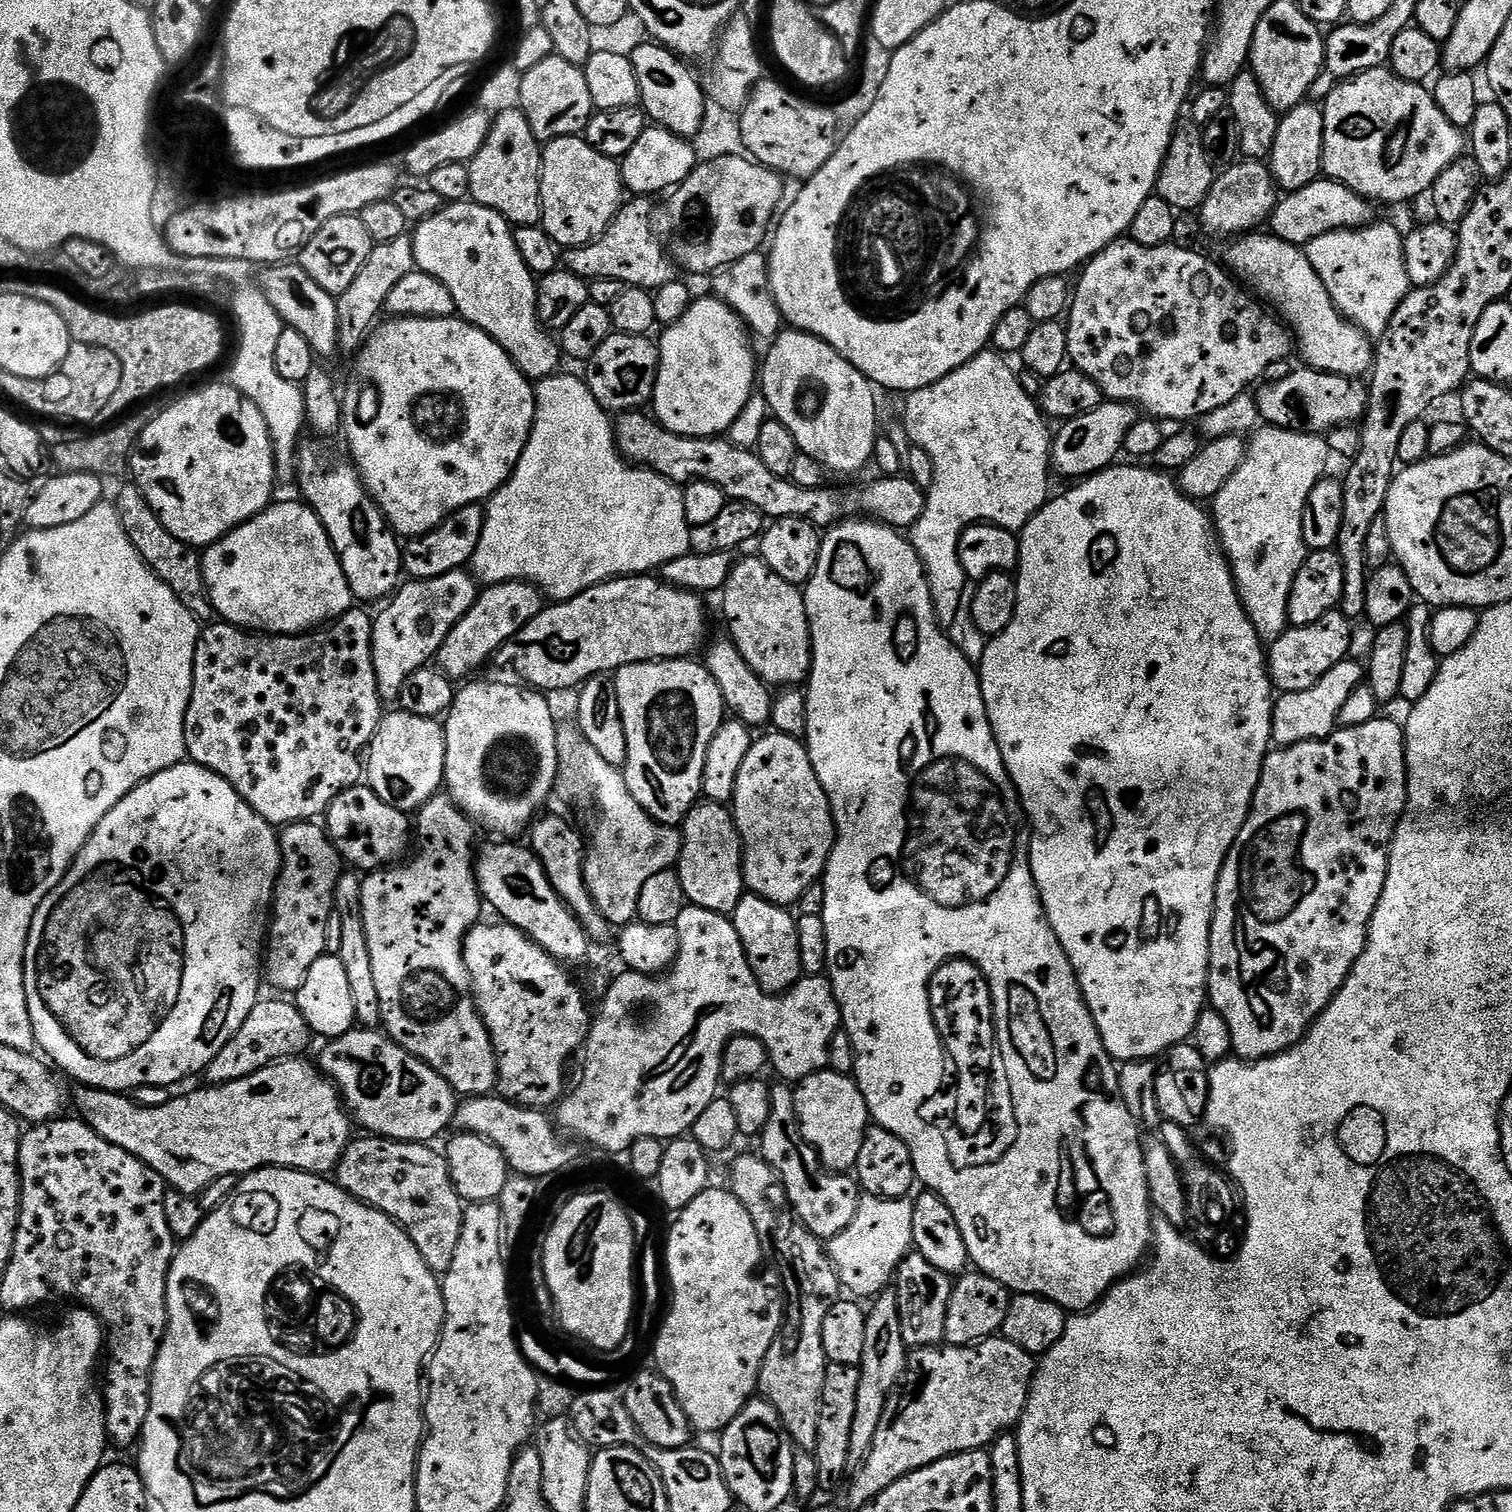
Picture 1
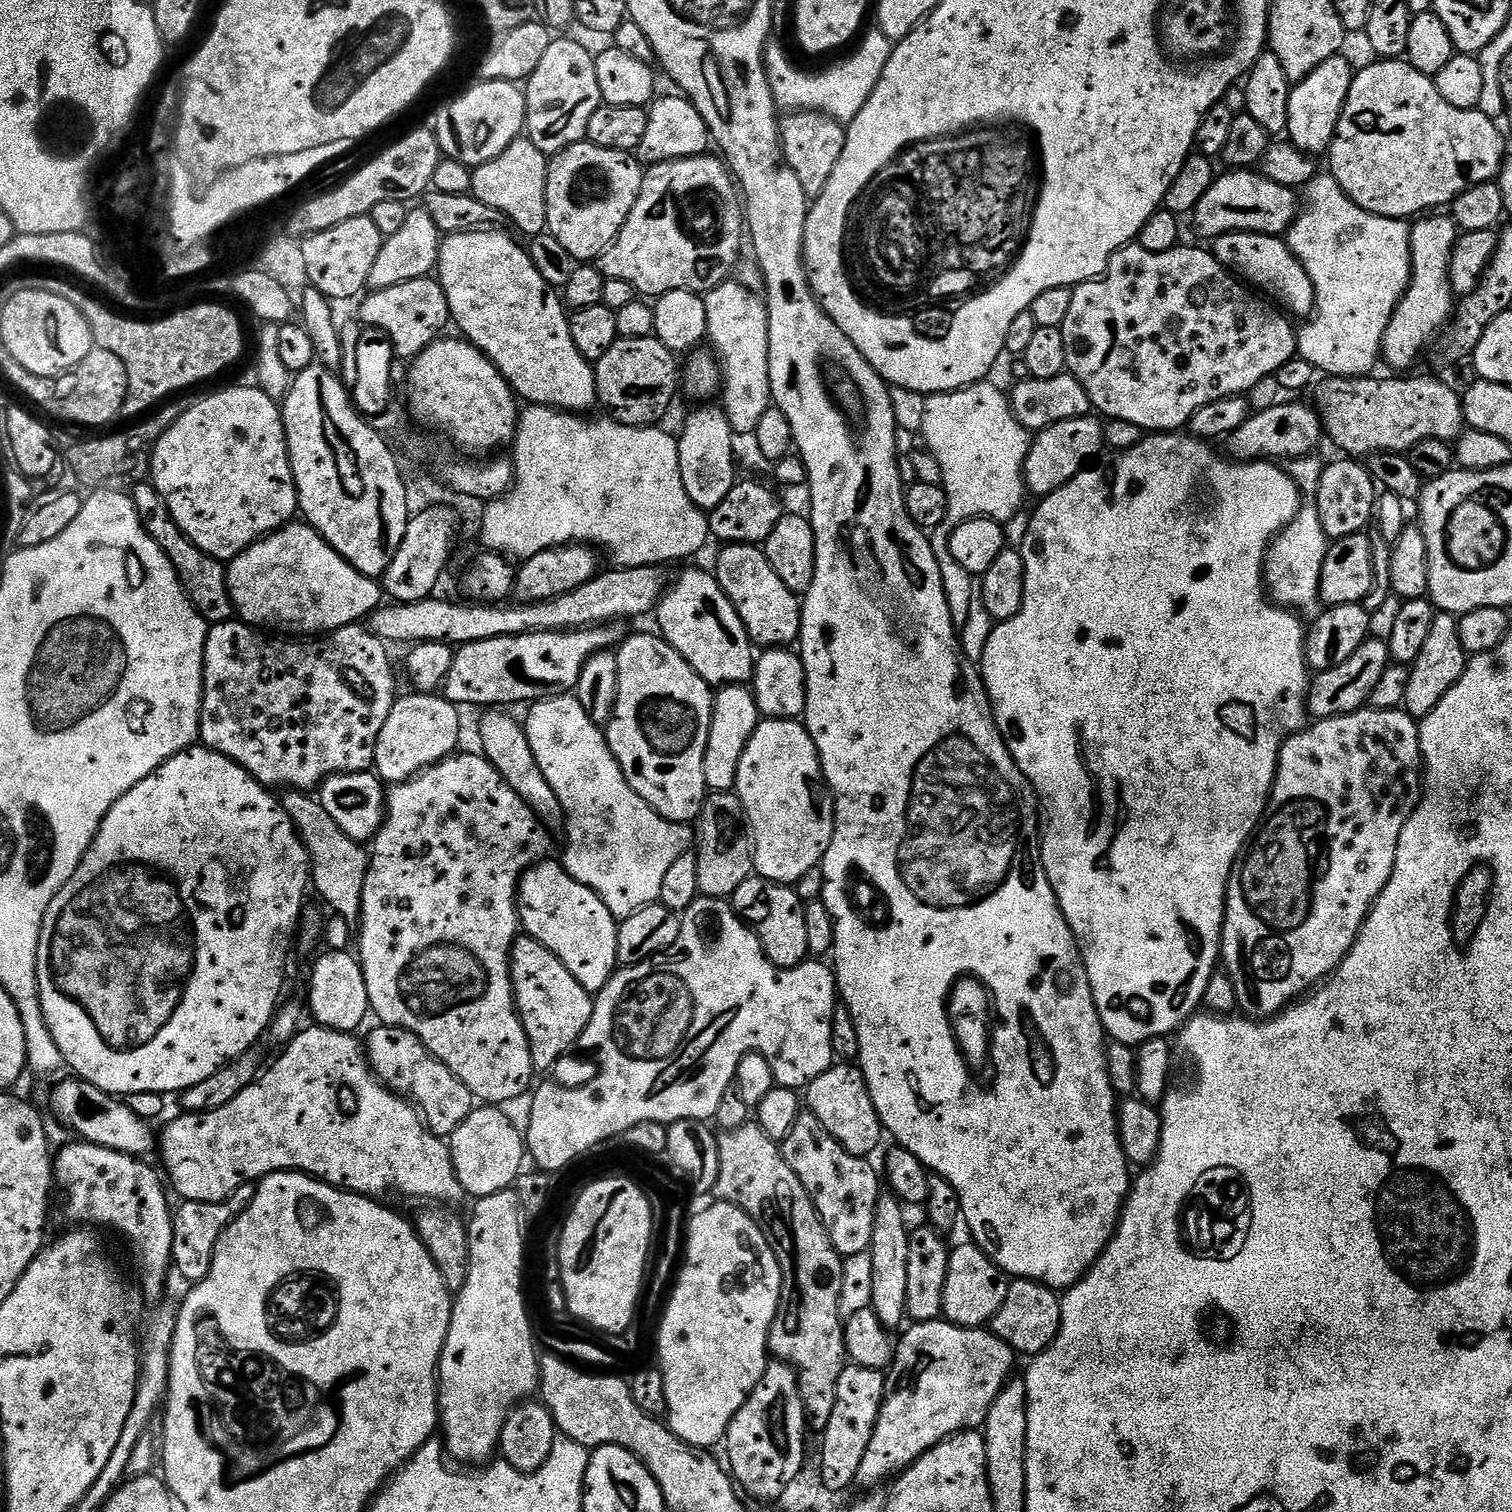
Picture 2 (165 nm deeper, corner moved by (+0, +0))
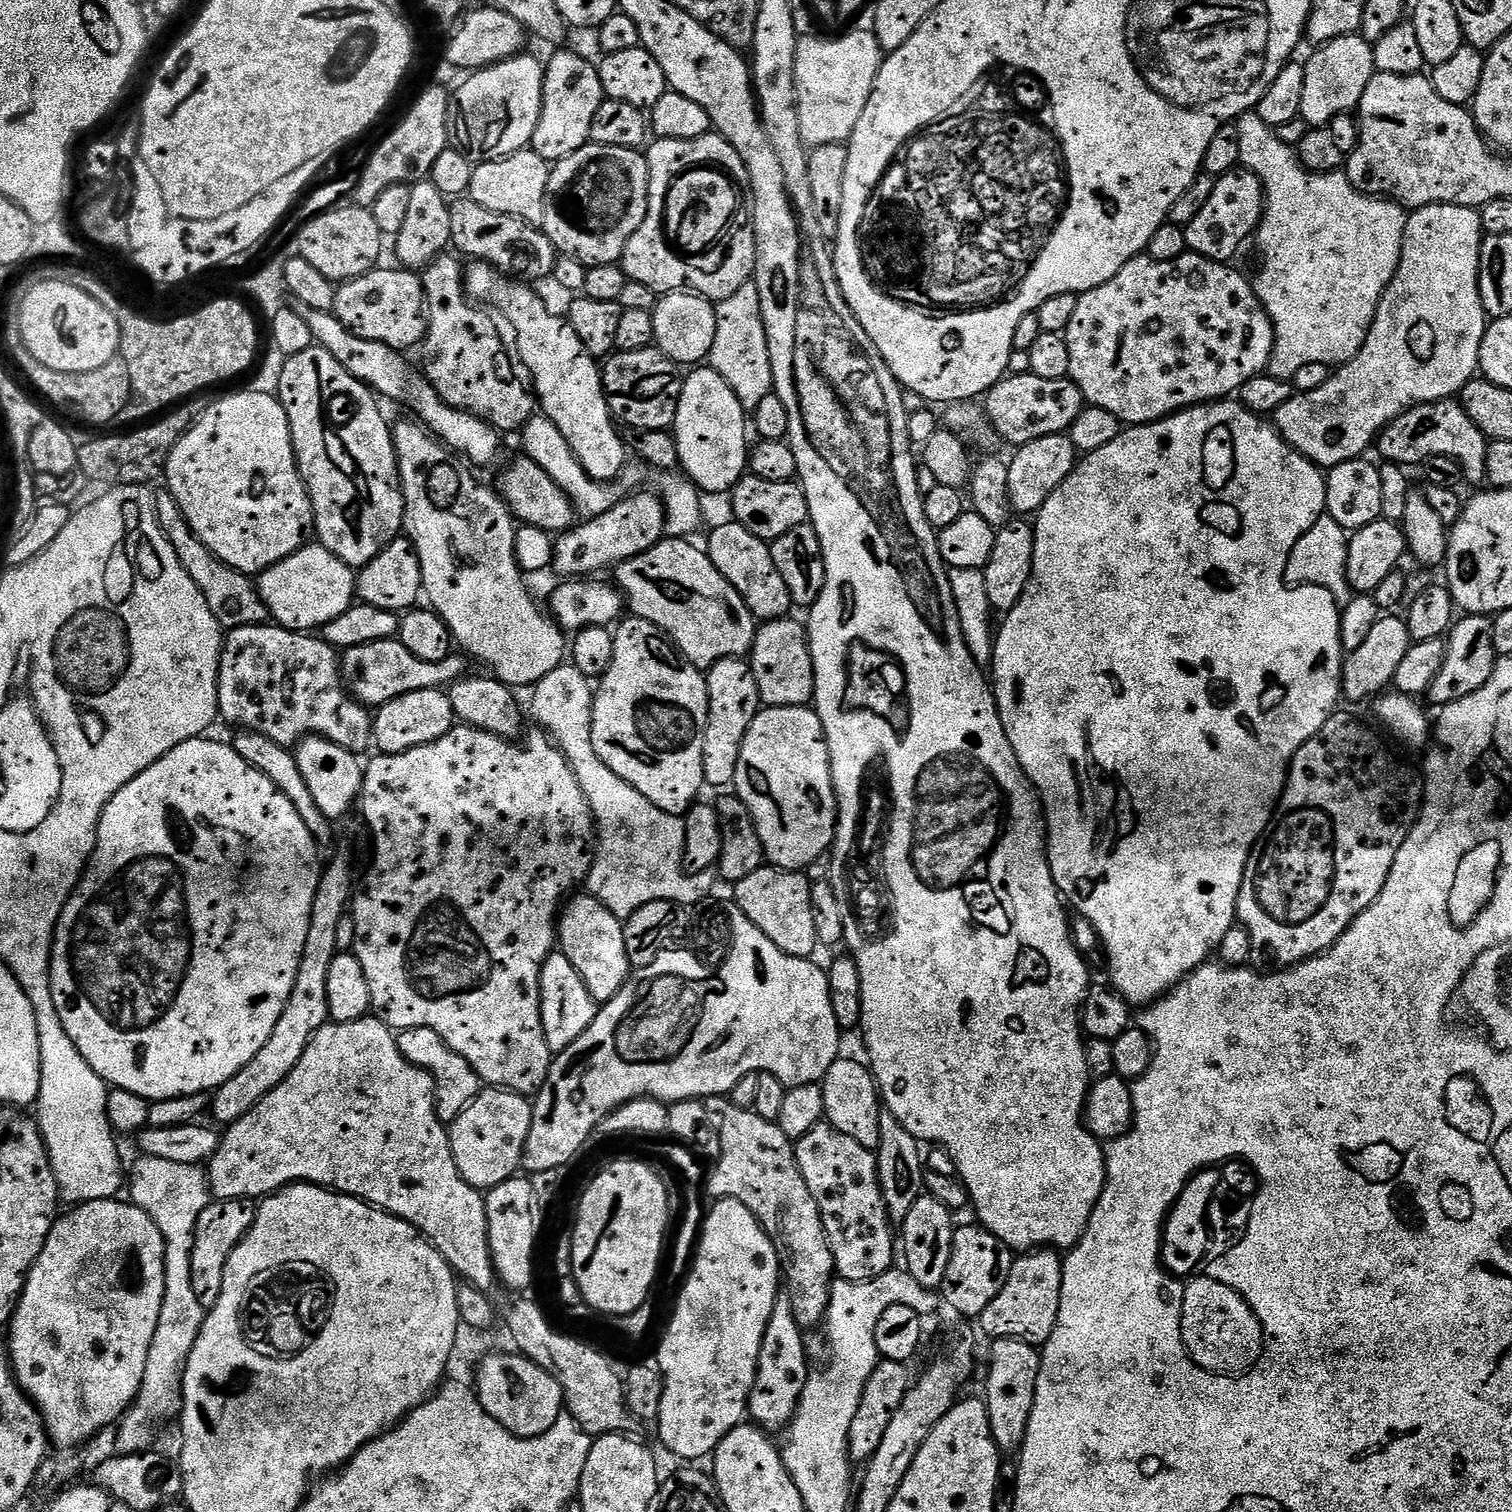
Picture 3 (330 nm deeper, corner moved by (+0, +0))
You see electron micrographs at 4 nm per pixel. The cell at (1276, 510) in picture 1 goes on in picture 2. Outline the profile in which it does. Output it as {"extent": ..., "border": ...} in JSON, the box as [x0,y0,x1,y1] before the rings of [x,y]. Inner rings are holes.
{"extent":[1264,455,1330,621],"border":[[[1319,455],[1302,456],[1293,459],[1286,470],[1308,499],[1301,503],[1296,517],[1272,539],[1268,553],[1264,555],[1264,587],[1272,603],[1299,614],[1305,621],[1317,620],[1326,610],[1320,597],[1322,582],[1322,562],[1326,562],[1330,543],[1326,530],[1322,530],[1322,518],[1318,518],[1318,506],[1315,497],[1322,471]]]}

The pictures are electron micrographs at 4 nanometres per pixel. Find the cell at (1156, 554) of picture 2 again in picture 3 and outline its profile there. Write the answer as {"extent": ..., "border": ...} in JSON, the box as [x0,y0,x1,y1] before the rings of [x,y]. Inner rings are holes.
{"extent":[990,398,1346,1006],"border":[[[1225,398],[1207,404],[1198,404],[1194,408],[1184,408],[1181,412],[1175,412],[1172,416],[1165,416],[1162,420],[1155,420],[1152,424],[1138,424],[1125,427],[1114,438],[1114,442],[1102,446],[1102,450],[1094,450],[1087,453],[1077,463],[1072,473],[1065,478],[1046,498],[1046,502],[1035,513],[1034,527],[1036,529],[1036,541],[1034,542],[1034,566],[1032,577],[1026,586],[1023,598],[1003,617],[1004,625],[999,625],[994,636],[992,646],[992,662],[990,665],[990,683],[992,691],[996,694],[998,714],[1002,718],[1002,726],[1006,730],[1006,738],[1010,738],[1010,746],[1014,746],[1014,754],[1018,754],[1018,762],[1022,770],[1032,780],[1032,785],[1040,794],[1043,815],[1046,817],[1046,851],[1048,865],[1052,871],[1052,877],[1056,883],[1061,897],[1069,905],[1072,904],[1088,919],[1090,927],[1096,931],[1100,944],[1104,947],[1104,956],[1108,959],[1108,976],[1112,979],[1111,987],[1115,993],[1123,997],[1129,1006],[1147,1006],[1171,993],[1180,981],[1185,980],[1191,972],[1196,971],[1201,964],[1209,959],[1208,956],[1219,949],[1226,930],[1230,930],[1236,923],[1236,903],[1242,886],[1242,878],[1246,870],[1246,862],[1250,858],[1252,848],[1260,841],[1260,835],[1266,830],[1266,826],[1272,821],[1272,814],[1276,805],[1280,802],[1280,796],[1284,793],[1284,787],[1288,781],[1288,767],[1292,764],[1294,754],[1337,711],[1341,703],[1342,693],[1342,670],[1344,669],[1344,657],[1346,655],[1340,641],[1340,614],[1342,609],[1334,602],[1334,594],[1325,588],[1310,588],[1307,586],[1289,586],[1284,583],[1286,574],[1286,562],[1288,555],[1298,546],[1298,538],[1318,522],[1320,516],[1326,512],[1326,476],[1322,469],[1312,460],[1308,460],[1298,450],[1294,450],[1283,438],[1276,428],[1275,423],[1269,422],[1265,417],[1256,415],[1236,398]]]}

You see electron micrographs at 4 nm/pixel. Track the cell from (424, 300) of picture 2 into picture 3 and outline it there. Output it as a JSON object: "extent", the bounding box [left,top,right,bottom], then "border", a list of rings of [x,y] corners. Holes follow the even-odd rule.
{"extent":[332,266,428,350],"border":[[[377,266],[372,271],[353,280],[345,280],[337,287],[336,301],[332,311],[358,338],[382,342],[397,350],[409,350],[423,341],[428,331],[424,281],[415,271],[403,266],[384,268]]]}

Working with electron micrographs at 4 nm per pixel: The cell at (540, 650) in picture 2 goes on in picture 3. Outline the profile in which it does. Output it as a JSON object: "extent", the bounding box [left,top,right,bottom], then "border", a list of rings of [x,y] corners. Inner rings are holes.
{"extent":[340,638,465,710],"border":[[[393,638],[343,649],[340,671],[344,677],[344,686],[352,693],[352,697],[375,710],[394,698],[402,698],[418,690],[447,689],[465,675],[465,657],[459,655],[450,655],[442,662],[422,662],[422,658],[414,658],[414,654],[410,654],[410,650],[406,650],[399,639]]]}

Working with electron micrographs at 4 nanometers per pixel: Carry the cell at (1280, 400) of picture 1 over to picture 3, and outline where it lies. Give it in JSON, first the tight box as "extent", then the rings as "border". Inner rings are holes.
{"extent":[1378,398,1489,485],"border":[[[1456,398],[1414,406],[1394,418],[1394,422],[1386,425],[1378,437],[1381,461],[1401,466],[1420,466],[1431,456],[1445,456],[1460,463],[1464,469],[1464,479],[1469,485],[1485,483],[1489,443],[1482,430],[1470,422],[1470,414],[1466,414]]]}

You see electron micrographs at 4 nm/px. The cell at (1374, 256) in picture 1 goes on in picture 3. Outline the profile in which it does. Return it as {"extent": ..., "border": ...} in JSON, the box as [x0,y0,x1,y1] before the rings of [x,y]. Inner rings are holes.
{"extent":[1235,110,1409,381],"border":[[[1255,110],[1241,116],[1235,121],[1238,130],[1238,143],[1240,146],[1240,164],[1252,172],[1260,179],[1260,185],[1264,188],[1264,216],[1260,219],[1260,227],[1254,233],[1254,241],[1260,247],[1260,269],[1254,276],[1254,287],[1256,296],[1260,299],[1260,304],[1268,311],[1269,318],[1272,319],[1272,329],[1276,335],[1276,341],[1272,347],[1272,357],[1268,360],[1266,369],[1267,375],[1279,380],[1291,381],[1294,374],[1302,366],[1309,362],[1322,362],[1329,366],[1339,366],[1345,364],[1347,360],[1352,360],[1362,350],[1362,346],[1368,337],[1370,326],[1376,320],[1376,311],[1380,305],[1380,299],[1384,297],[1384,291],[1392,283],[1394,274],[1398,270],[1400,261],[1400,251],[1404,241],[1404,231],[1409,213],[1403,204],[1396,203],[1395,200],[1381,198],[1379,196],[1365,196],[1359,192],[1343,171],[1339,172],[1309,172],[1303,168],[1298,159],[1298,152],[1293,145],[1284,144],[1275,136],[1274,130],[1262,118],[1258,118]]]}

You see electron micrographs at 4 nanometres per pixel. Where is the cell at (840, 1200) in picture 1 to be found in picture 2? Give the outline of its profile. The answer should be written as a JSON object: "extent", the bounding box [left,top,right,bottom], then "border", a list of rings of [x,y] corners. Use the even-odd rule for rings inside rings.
{"extent":[779,1110,882,1258],"border":[[[801,1110],[798,1118],[794,1118],[794,1126],[790,1126],[790,1132],[784,1140],[779,1141],[782,1158],[786,1158],[786,1166],[798,1174],[798,1182],[806,1186],[806,1194],[810,1202],[814,1202],[816,1213],[820,1215],[820,1221],[826,1226],[826,1234],[834,1246],[834,1250],[842,1258],[849,1256],[865,1255],[870,1246],[870,1238],[874,1234],[874,1210],[878,1206],[882,1195],[882,1180],[874,1169],[868,1165],[869,1161],[863,1156],[850,1154],[836,1139],[831,1136],[818,1122],[813,1112]]]}

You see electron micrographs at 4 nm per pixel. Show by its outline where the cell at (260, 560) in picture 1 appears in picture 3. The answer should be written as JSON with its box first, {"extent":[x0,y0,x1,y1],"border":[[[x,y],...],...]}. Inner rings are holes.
{"extent":[258,542,357,633],"border":[[[318,542],[305,543],[294,554],[287,556],[282,562],[270,566],[265,572],[259,573],[258,587],[260,597],[268,608],[268,615],[281,628],[288,628],[292,632],[311,633],[313,630],[323,629],[338,614],[352,607],[356,596],[357,573],[346,562],[342,562],[330,550],[326,550]]]}

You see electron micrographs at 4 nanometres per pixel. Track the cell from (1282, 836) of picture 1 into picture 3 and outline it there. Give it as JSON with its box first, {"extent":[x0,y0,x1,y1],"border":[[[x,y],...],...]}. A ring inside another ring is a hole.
{"extent":[1236,710,1424,970],"border":[[[1343,710],[1333,714],[1326,722],[1326,726],[1322,726],[1322,730],[1318,730],[1318,734],[1314,734],[1314,738],[1306,741],[1298,750],[1298,754],[1294,754],[1292,764],[1288,767],[1288,781],[1284,793],[1280,796],[1280,802],[1272,814],[1272,821],[1260,835],[1260,841],[1254,845],[1250,858],[1246,862],[1236,903],[1236,919],[1239,927],[1246,929],[1250,934],[1253,957],[1257,961],[1260,959],[1264,964],[1272,964],[1268,966],[1273,969],[1287,970],[1335,946],[1338,938],[1342,938],[1342,934],[1354,922],[1354,918],[1358,918],[1358,914],[1365,912],[1376,901],[1378,894],[1382,894],[1382,886],[1386,886],[1386,878],[1390,878],[1394,858],[1402,842],[1406,842],[1410,830],[1416,824],[1423,802],[1424,785],[1421,777],[1419,775],[1416,777],[1414,769],[1407,768],[1366,725],[1359,724],[1354,717],[1347,716]]]}

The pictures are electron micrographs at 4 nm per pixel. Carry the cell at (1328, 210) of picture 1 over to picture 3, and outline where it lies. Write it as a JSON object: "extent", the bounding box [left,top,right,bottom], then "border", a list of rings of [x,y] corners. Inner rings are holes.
{"extent":[1183,166,1264,264],"border":[[[1237,166],[1232,171],[1219,177],[1214,186],[1214,194],[1210,194],[1206,206],[1194,217],[1194,222],[1183,225],[1186,234],[1186,246],[1188,251],[1197,252],[1202,258],[1216,260],[1219,264],[1228,264],[1236,256],[1236,251],[1244,244],[1244,239],[1251,237],[1260,227],[1260,219],[1264,216],[1264,188],[1260,185],[1260,179],[1243,166]]]}

